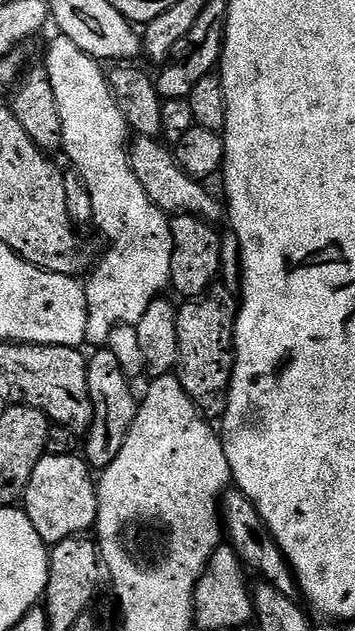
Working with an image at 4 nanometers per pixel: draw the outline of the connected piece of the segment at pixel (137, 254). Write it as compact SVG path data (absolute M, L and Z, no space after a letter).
M54 36L49 45L49 54L43 58L43 64L49 72L51 91L55 91L55 103L59 103L59 119L63 119L63 153L69 156L72 168L81 176L91 195L93 225L109 240L109 250L105 258L88 274L89 281L84 282L87 295L87 335L86 342L93 347L105 347L109 344L111 331L120 325L136 326L143 319L154 299L160 298L164 289L170 288L171 255L173 254L173 236L170 218L151 203L147 191L135 179L135 171L129 162L131 130L123 119L123 111L113 98L109 78L102 62L91 55L79 51L71 39Z

